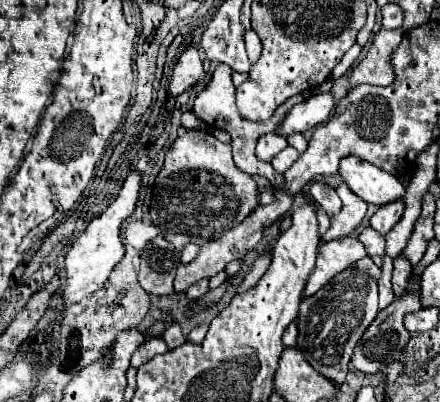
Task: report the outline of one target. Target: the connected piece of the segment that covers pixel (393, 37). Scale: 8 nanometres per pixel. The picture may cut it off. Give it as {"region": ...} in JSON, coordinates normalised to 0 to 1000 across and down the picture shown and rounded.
{"region":[[[864,67],[864,77],[850,87],[850,102],[832,132],[832,142],[800,172],[795,182],[795,221],[823,211],[823,206],[841,206],[841,211],[886,211],[895,201],[895,182],[886,172],[882,142],[891,132],[891,122],[900,122],[909,112],[918,92],[914,67],[905,72],[873,72]]]}

